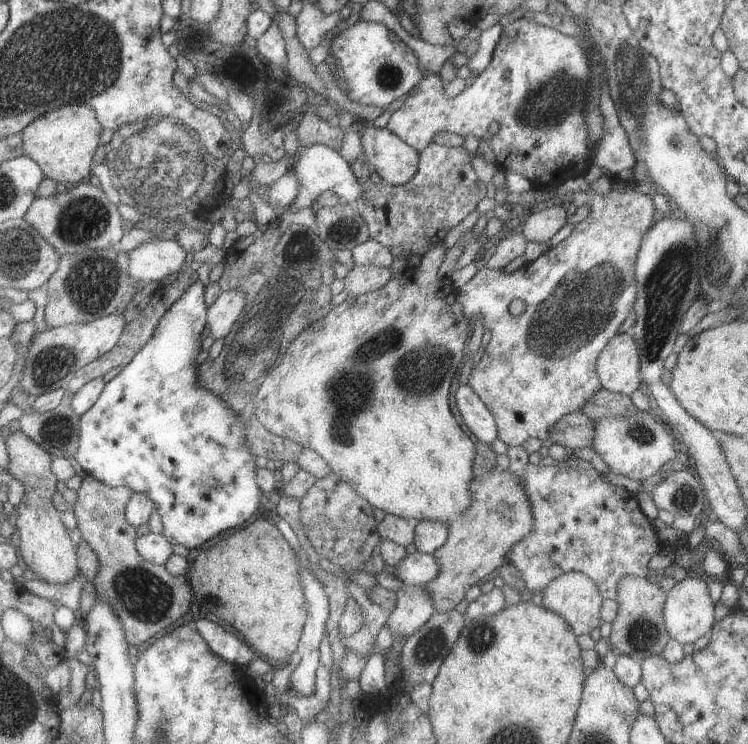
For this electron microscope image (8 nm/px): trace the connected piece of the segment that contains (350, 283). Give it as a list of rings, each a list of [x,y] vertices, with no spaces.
[[[355,265],[344,279],[347,292],[358,296],[382,288],[392,278],[392,270],[386,267]]]

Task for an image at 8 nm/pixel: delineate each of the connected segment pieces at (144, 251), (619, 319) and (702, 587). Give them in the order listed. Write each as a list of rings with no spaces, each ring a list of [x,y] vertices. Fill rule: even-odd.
[[[176,239],[152,240],[130,251],[130,274],[145,284],[164,280],[186,264],[188,249]]]
[[[612,188],[610,192],[607,194],[599,194],[594,190],[591,191],[582,191],[582,194],[576,198],[576,194],[574,194],[574,205],[573,206],[582,206],[582,204],[586,204],[586,206],[591,207],[591,212],[584,218],[584,220],[580,223],[576,223],[576,226],[574,227],[574,230],[570,233],[570,236],[557,244],[556,246],[553,246],[550,250],[548,250],[545,254],[542,254],[539,258],[536,258],[534,261],[528,261],[528,262],[520,262],[516,264],[513,268],[507,269],[507,270],[498,270],[498,269],[489,269],[484,267],[484,270],[482,270],[482,274],[477,274],[470,280],[468,283],[464,284],[462,288],[458,288],[458,304],[462,306],[462,312],[466,314],[466,318],[468,320],[475,320],[476,316],[478,314],[482,314],[482,320],[484,320],[484,328],[485,330],[490,330],[490,334],[492,334],[492,338],[490,339],[489,343],[486,345],[484,354],[478,362],[477,366],[472,367],[470,378],[468,379],[467,385],[474,390],[474,392],[480,397],[480,400],[484,402],[484,404],[488,407],[488,410],[492,413],[492,416],[494,416],[494,420],[496,421],[496,426],[498,429],[498,439],[502,440],[506,446],[512,447],[512,446],[518,446],[521,445],[522,442],[525,440],[528,440],[529,438],[537,438],[538,440],[546,440],[548,438],[548,430],[550,426],[553,426],[562,418],[562,416],[566,416],[568,413],[580,411],[582,406],[600,390],[600,388],[603,388],[602,383],[600,382],[598,372],[596,372],[596,359],[598,358],[598,354],[604,350],[604,346],[616,336],[618,333],[618,329],[620,326],[622,326],[622,322],[628,318],[628,315],[630,314],[630,311],[633,309],[636,297],[637,297],[637,280],[636,280],[636,260],[637,260],[637,254],[638,250],[640,250],[640,244],[642,244],[642,236],[643,234],[646,234],[646,230],[654,224],[654,212],[656,212],[656,208],[654,203],[652,202],[652,197],[649,194],[641,193],[637,189],[627,188],[627,189],[621,189],[621,188]]]
[[[687,576],[679,580],[672,590],[667,592],[666,604],[664,605],[664,620],[668,634],[672,640],[684,645],[694,644],[698,638],[712,630],[715,624],[714,602],[710,598],[708,586],[702,576]]]

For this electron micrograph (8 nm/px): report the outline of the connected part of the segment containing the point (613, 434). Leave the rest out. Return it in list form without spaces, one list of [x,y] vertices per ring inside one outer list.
[[[655,406],[649,410],[635,410],[622,418],[600,418],[595,424],[592,450],[606,462],[614,474],[622,474],[632,480],[646,480],[654,476],[666,462],[676,459],[674,444],[677,436],[665,423]]]

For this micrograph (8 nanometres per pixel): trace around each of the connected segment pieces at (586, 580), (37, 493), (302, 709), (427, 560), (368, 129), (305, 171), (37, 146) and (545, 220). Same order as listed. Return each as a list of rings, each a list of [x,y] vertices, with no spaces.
[[[566,572],[554,578],[543,590],[543,606],[563,616],[576,636],[590,634],[594,628],[601,626],[601,608],[604,599],[596,583],[582,572]]]
[[[22,428],[9,436],[6,444],[11,458],[8,475],[19,479],[27,491],[19,506],[11,512],[20,536],[23,563],[34,570],[43,581],[70,584],[81,573],[78,566],[78,546],[72,540],[71,530],[62,520],[62,511],[56,506],[55,496],[61,481],[54,472],[54,455],[45,446],[40,446],[36,440],[30,438]]]
[[[321,663],[316,678],[316,693],[312,696],[299,696],[293,692],[290,695],[286,708],[296,710],[302,716],[304,727],[310,724],[320,711],[327,708],[331,690],[330,675],[330,669]]]
[[[418,550],[415,553],[408,553],[396,566],[396,576],[410,586],[426,585],[426,582],[430,582],[438,574],[440,568],[432,554],[421,553]]]
[[[366,115],[356,118],[360,126],[360,140],[364,146],[364,156],[372,168],[391,185],[408,182],[419,167],[419,152],[388,128],[374,126]]]
[[[316,144],[314,146],[303,146],[297,156],[294,170],[302,180],[302,188],[298,194],[298,200],[288,210],[302,210],[302,208],[312,208],[322,194],[326,192],[338,193],[345,202],[353,203],[361,198],[364,191],[362,185],[354,176],[353,163],[349,161],[339,150],[326,144]]]
[[[70,104],[44,114],[24,130],[27,154],[36,159],[47,176],[58,183],[73,187],[92,179],[92,168],[96,165],[96,152],[102,144],[104,124],[98,111],[90,104]]]
[[[559,202],[558,205],[532,214],[523,226],[527,242],[548,242],[568,222],[566,211],[566,205]]]

